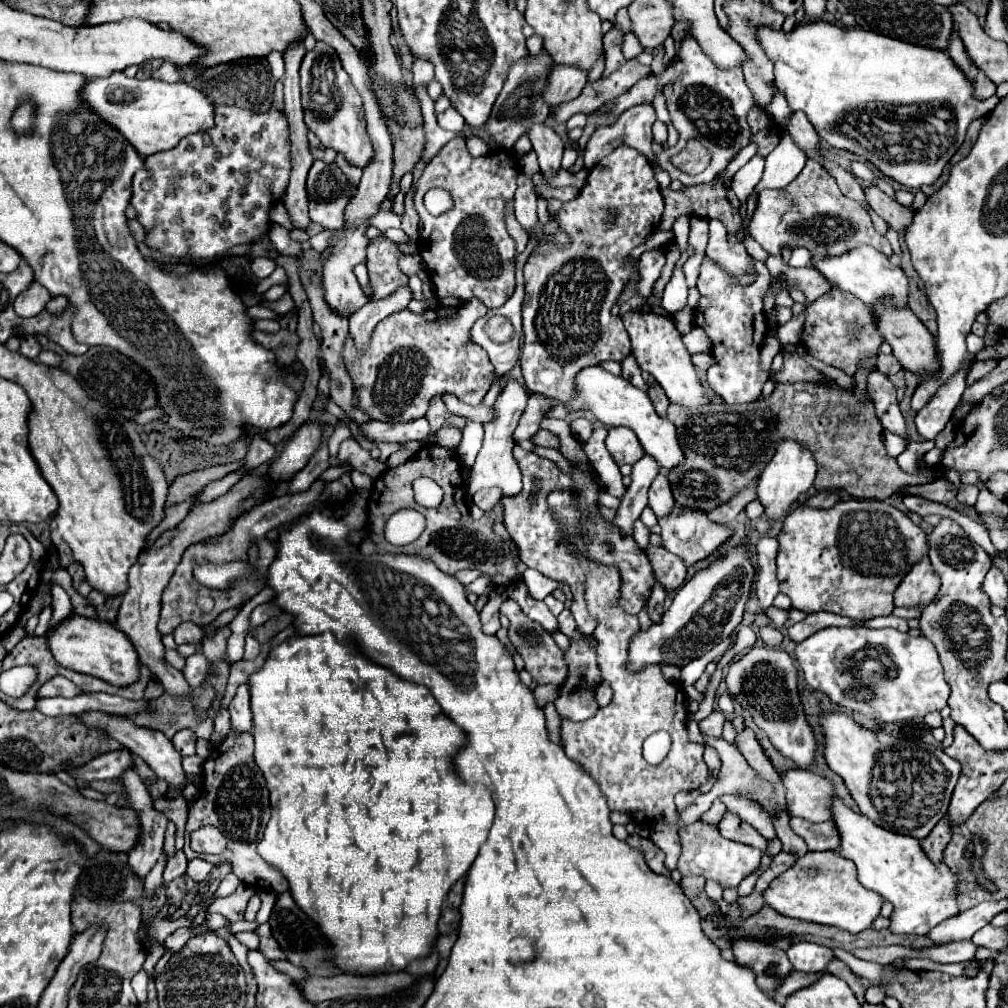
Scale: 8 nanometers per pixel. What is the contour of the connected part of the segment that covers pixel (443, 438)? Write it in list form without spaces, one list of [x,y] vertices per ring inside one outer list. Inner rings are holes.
[[[443,424],[443,426],[437,430],[435,438],[437,438],[437,444],[441,444],[441,446],[445,446],[445,448],[455,448],[455,446],[459,446],[459,442],[461,442],[461,430],[455,428],[455,426]]]

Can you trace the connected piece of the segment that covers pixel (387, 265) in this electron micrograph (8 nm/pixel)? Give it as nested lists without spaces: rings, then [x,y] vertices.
[[[385,234],[369,242],[365,262],[369,270],[369,286],[373,290],[369,296],[371,302],[389,298],[393,290],[409,284],[409,276],[399,270],[399,256],[403,256],[401,248]]]

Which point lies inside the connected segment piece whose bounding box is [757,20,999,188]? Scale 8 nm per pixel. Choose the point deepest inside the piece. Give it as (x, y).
(831, 73)

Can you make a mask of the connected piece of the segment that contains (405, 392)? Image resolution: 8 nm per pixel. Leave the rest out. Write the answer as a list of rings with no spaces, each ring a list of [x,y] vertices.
[[[477,298],[461,306],[435,306],[423,314],[403,310],[373,330],[371,346],[365,352],[357,352],[347,338],[343,358],[359,392],[359,408],[373,420],[407,424],[425,414],[433,396],[445,392],[477,406],[495,378],[487,352],[469,340],[473,324],[485,314],[487,308]]]

